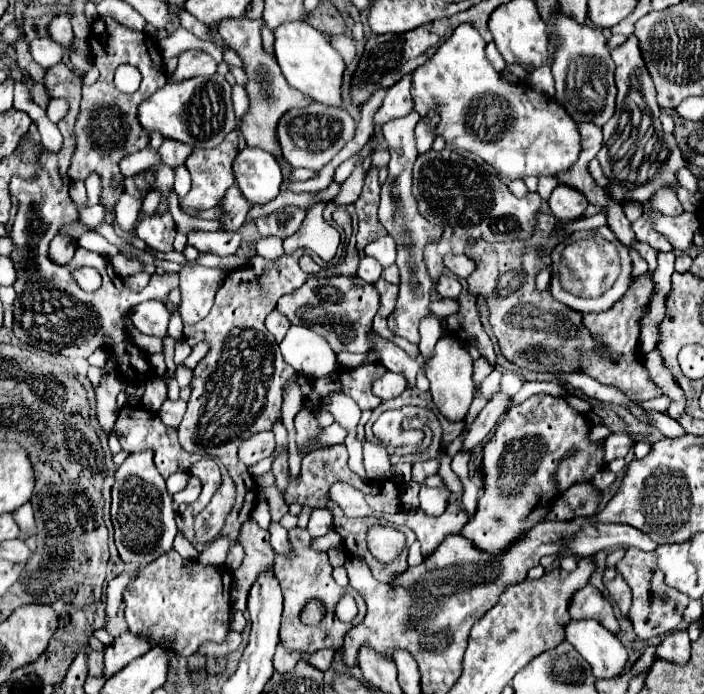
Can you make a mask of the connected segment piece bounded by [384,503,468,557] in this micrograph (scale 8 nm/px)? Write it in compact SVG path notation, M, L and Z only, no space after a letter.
M448 503L444 515L432 517L426 515L424 511L418 508L418 511L402 511L396 515L384 515L386 521L394 525L406 525L410 527L418 541L422 543L422 553L428 557L448 535L460 533L464 523L468 521L466 511L462 511L456 503Z

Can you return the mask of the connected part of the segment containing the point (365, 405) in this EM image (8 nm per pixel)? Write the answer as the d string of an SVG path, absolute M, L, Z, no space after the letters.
M380 363L360 365L356 369L344 369L342 379L342 393L350 395L358 404L361 411L375 409L380 399L372 393L372 383L386 373L386 367Z

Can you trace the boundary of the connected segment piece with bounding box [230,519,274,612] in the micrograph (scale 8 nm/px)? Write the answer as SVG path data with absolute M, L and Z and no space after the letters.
M254 519L242 523L238 533L238 543L244 547L244 561L233 571L230 595L232 609L244 612L247 609L249 589L256 581L258 573L264 571L264 567L274 565L274 551L270 547L268 531L260 529Z

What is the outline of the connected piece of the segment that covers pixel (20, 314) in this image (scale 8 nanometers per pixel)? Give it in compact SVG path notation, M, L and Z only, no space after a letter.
M58 63L46 69L44 89L50 99L64 97L69 103L69 111L57 123L63 136L62 149L54 153L40 147L40 153L36 155L36 165L38 165L36 179L14 177L10 181L10 193L20 201L20 209L10 231L10 237L16 243L16 251L10 257L16 263L16 271L18 271L18 281L14 283L14 289L18 293L14 301L14 333L26 345L38 347L48 353L60 353L64 357L90 357L96 347L106 347L102 343L102 337L110 335L114 337L114 343L110 345L110 355L114 355L114 351L126 351L128 347L132 347L132 341L122 321L122 313L126 313L130 307L146 299L162 301L172 311L174 305L168 301L168 293L170 289L178 287L176 273L170 275L154 273L150 283L136 293L130 291L122 283L122 279L112 271L110 261L106 261L104 267L96 263L94 267L102 273L102 285L100 289L88 293L80 289L78 283L74 281L72 271L76 269L66 269L50 261L48 245L52 237L58 233L60 225L74 221L78 215L76 207L68 197L70 179L66 177L66 169L68 169L70 155L74 151L74 124L80 108L82 81L66 63Z

